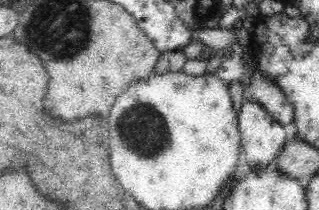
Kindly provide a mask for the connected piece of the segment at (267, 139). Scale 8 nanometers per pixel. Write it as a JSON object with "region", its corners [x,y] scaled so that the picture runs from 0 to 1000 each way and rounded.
{"region":[[[762,462],[755,514],[743,533],[743,576],[765,748],[784,800],[834,805],[859,790],[862,752],[900,667],[890,595],[865,581],[815,490],[771,462]]]}

